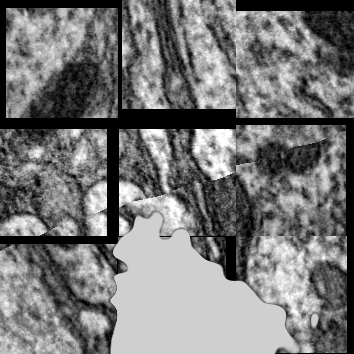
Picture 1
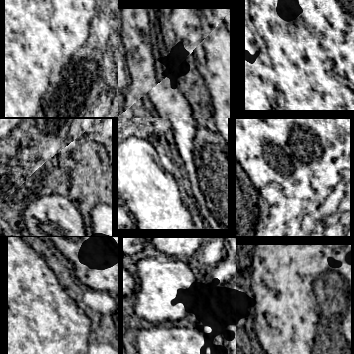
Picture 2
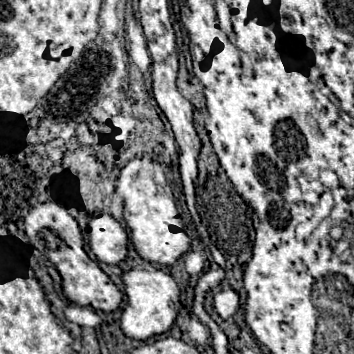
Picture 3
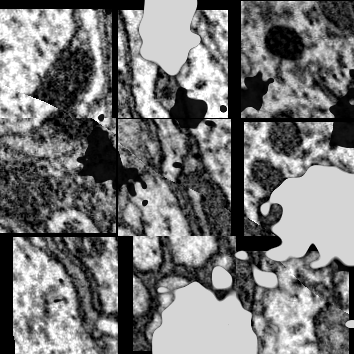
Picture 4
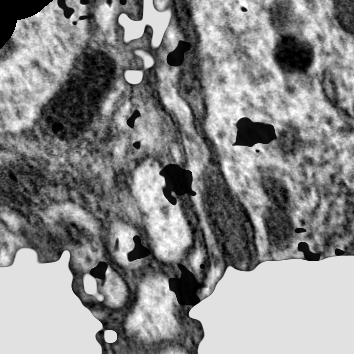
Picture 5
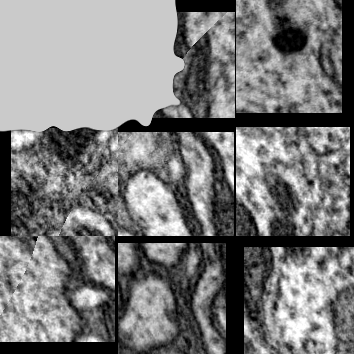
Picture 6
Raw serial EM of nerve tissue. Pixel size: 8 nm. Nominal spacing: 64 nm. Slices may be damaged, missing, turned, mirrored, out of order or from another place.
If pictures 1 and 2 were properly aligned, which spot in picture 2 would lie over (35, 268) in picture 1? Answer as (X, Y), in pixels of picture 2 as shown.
(36, 257)

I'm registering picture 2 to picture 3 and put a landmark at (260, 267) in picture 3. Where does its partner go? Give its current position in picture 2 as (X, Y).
(266, 267)

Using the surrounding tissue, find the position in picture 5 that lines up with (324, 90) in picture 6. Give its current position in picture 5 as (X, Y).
(327, 116)

